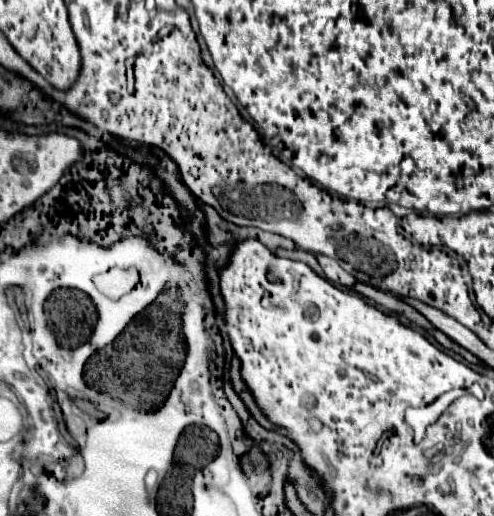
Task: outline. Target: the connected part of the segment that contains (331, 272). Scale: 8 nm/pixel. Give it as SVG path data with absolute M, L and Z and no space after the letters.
M316 255L316 259L318 259L318 263L320 263L320 267L322 267L322 271L324 271L324 275L326 275L328 281L338 283L338 285L344 285L344 287L352 287L352 285L358 283L350 273L346 273L346 271L338 265L336 259L326 257L326 255Z

